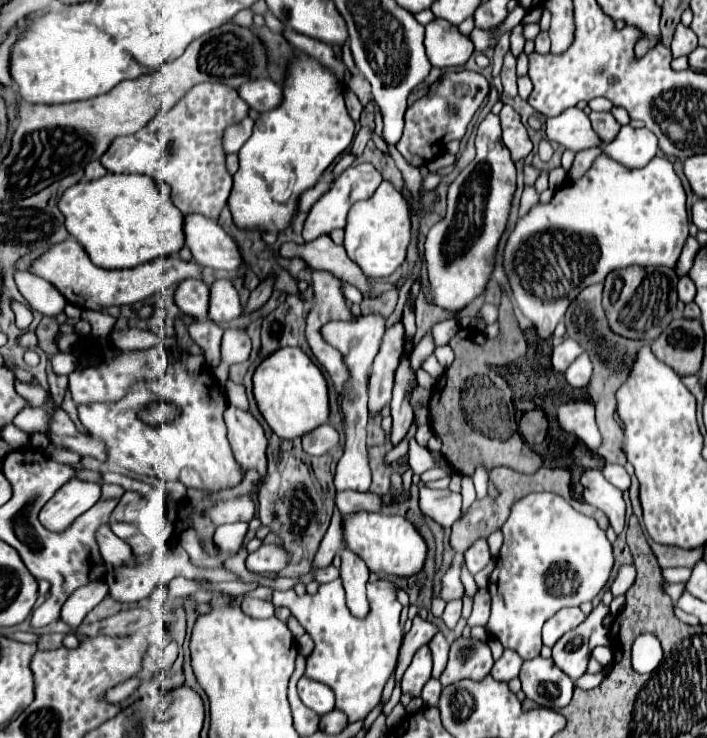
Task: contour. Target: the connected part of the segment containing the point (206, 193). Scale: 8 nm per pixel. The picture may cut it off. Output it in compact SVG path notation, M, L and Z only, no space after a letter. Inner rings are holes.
M198 83L172 111L160 111L142 131L122 139L116 137L100 161L108 171L120 173L122 141L122 171L144 173L154 177L158 186L168 185L172 189L172 201L182 213L200 213L208 219L218 219L232 189L222 135L226 127L240 123L248 113L248 103L234 87L226 87L224 83Z

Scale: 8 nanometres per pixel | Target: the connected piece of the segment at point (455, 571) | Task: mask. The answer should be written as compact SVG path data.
M456 553L452 567L442 575L442 593L440 593L440 597L444 601L450 601L450 599L456 599L456 597L464 595L464 585L460 581L460 563L462 563L462 559L464 559L464 555Z

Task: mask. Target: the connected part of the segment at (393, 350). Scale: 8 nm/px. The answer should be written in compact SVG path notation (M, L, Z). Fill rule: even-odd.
M396 323L392 329L384 333L380 351L374 359L372 373L370 373L368 407L372 415L380 415L382 407L390 403L390 387L394 385L394 369L402 355L402 337L404 337L402 323Z

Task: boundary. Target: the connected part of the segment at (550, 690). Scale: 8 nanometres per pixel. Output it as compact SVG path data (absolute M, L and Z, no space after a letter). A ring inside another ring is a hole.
M534 657L524 661L520 669L522 691L528 699L536 701L540 707L566 707L572 699L574 683L570 677L556 667L552 659Z

